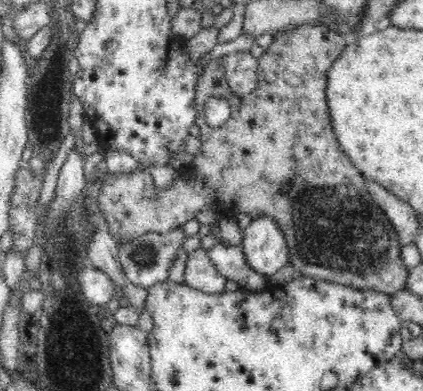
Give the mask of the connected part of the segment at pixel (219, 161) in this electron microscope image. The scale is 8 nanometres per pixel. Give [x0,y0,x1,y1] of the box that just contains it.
[99,26,407,297]

